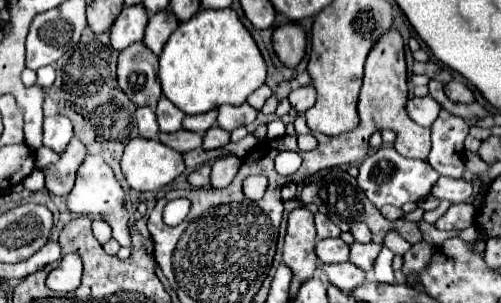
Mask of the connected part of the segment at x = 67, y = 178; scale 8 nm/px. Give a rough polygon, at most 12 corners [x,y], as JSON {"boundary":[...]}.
{"boundary":[[72,137],[60,161],[44,169],[46,189],[68,195],[86,157],[82,141]]}

